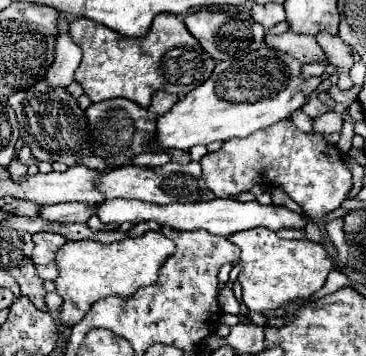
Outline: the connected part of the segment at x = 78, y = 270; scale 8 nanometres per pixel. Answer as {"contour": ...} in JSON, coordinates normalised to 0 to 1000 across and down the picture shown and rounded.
{"contour":[[[407,646],[385,663],[347,663],[342,674],[303,685],[265,674],[189,674],[150,719],[150,742],[161,758],[150,820],[172,837],[161,904],[183,921],[199,921],[210,904],[227,899],[227,888],[265,843],[287,831],[358,837],[380,809],[423,798],[434,753],[462,725],[462,713],[473,713],[473,680],[434,646]]]}

